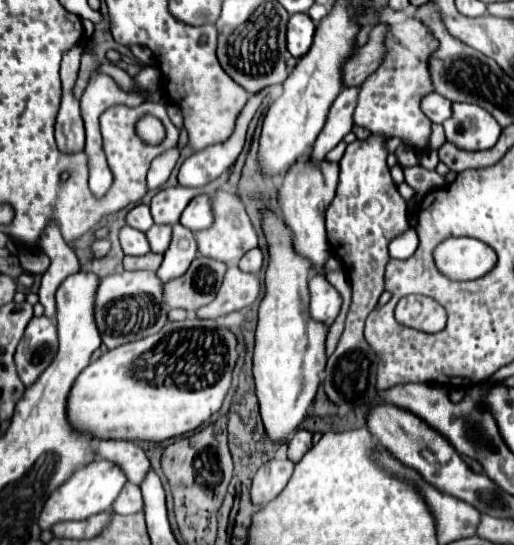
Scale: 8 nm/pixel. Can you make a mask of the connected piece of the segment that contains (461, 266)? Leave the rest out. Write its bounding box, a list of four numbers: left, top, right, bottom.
[435,238,495,280]

